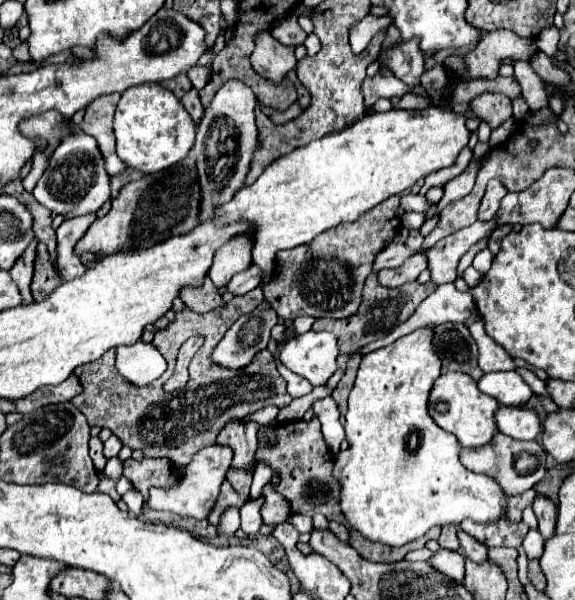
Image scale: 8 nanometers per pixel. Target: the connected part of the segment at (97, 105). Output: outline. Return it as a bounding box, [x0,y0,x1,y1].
[80,94,126,174]

